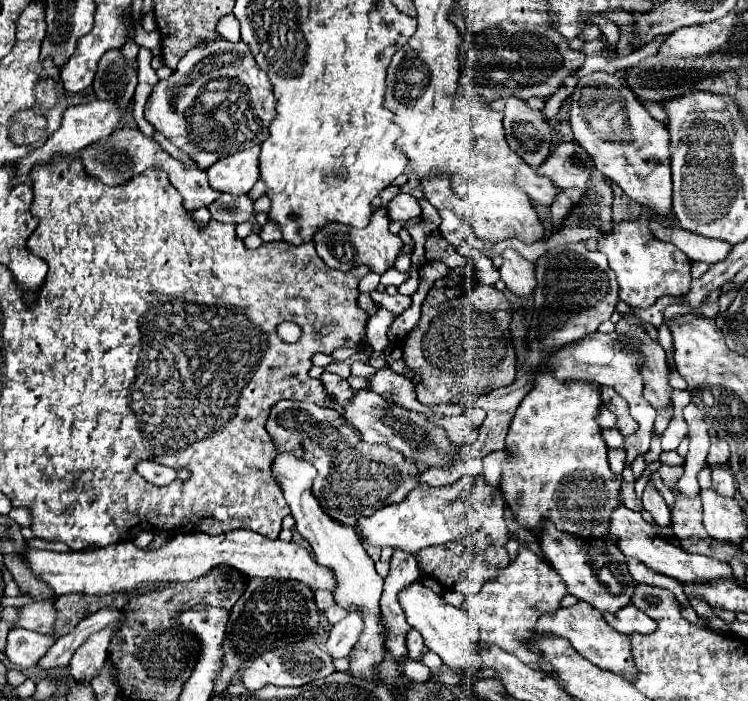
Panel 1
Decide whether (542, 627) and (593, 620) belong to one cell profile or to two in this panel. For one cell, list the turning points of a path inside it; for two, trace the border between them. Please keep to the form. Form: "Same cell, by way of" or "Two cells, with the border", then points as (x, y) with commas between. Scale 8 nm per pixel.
Same cell, by way of (572, 621)

